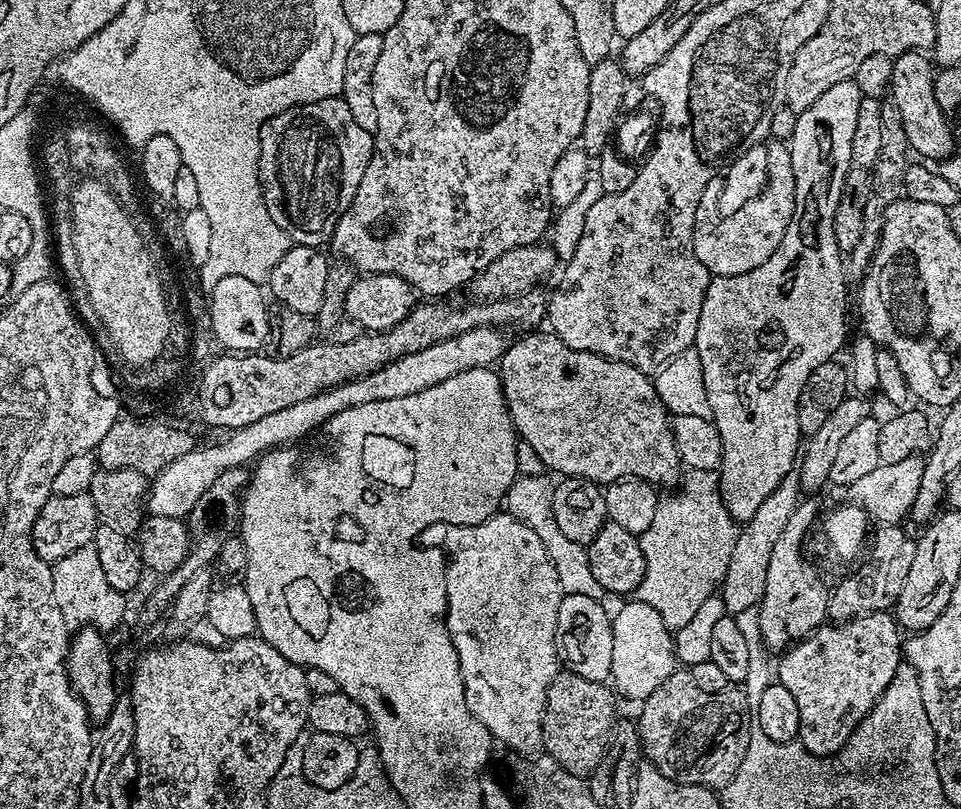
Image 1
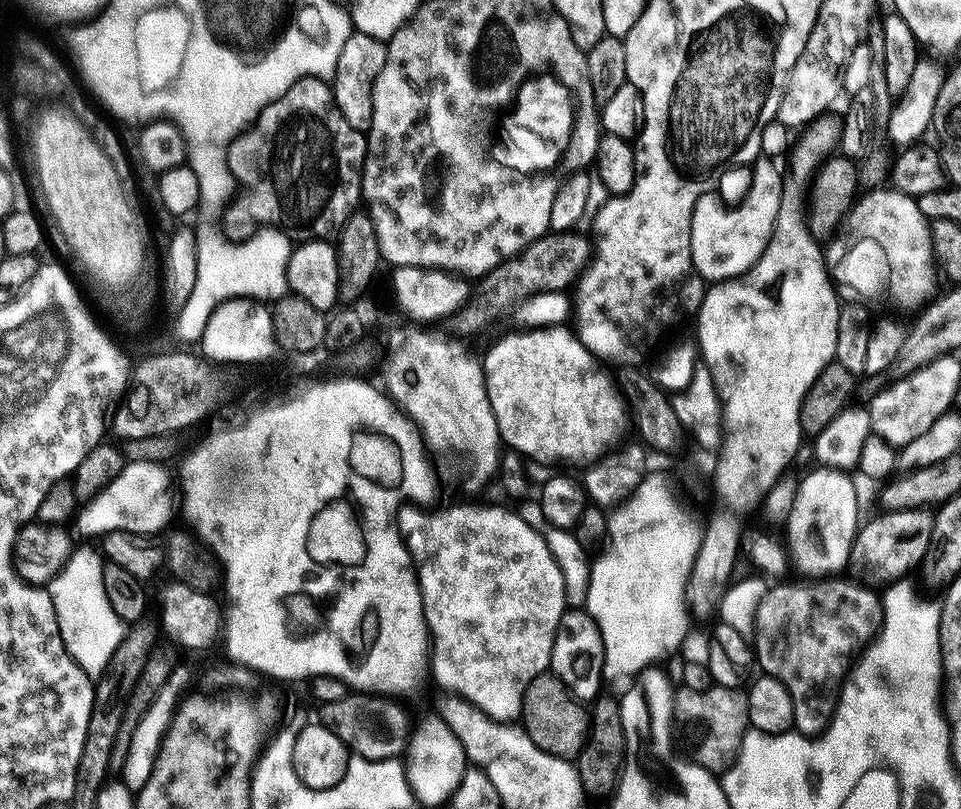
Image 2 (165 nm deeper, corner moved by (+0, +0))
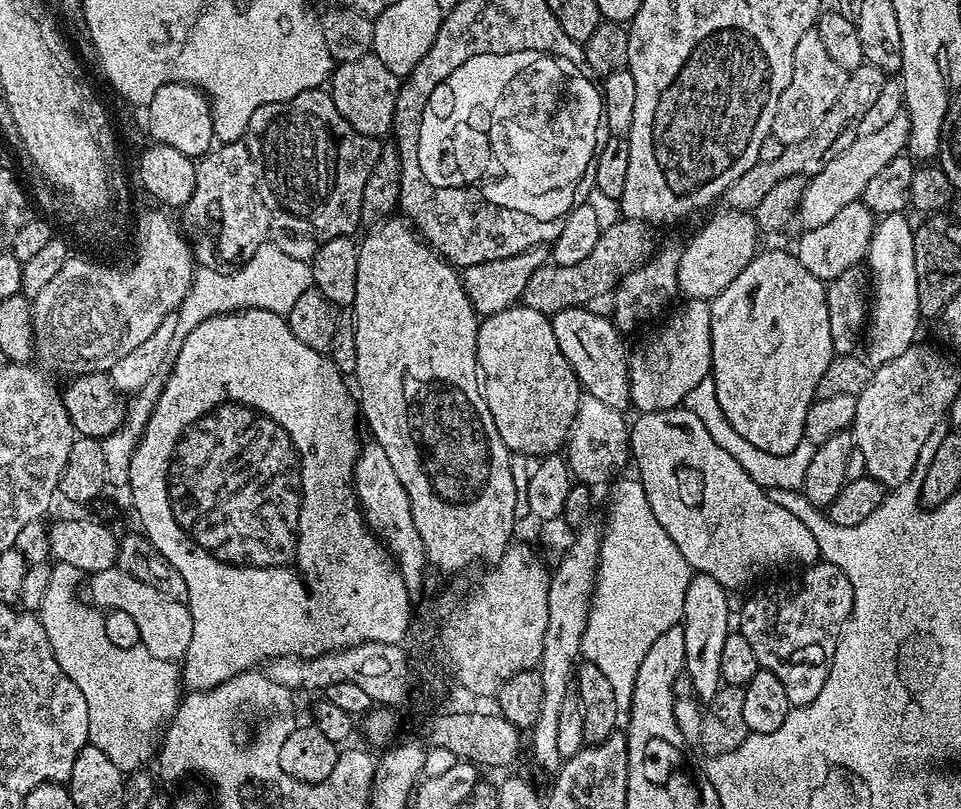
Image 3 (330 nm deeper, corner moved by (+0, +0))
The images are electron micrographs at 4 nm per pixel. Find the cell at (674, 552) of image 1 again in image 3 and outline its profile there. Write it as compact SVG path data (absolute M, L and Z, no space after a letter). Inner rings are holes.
M619 480L608 500L608 521L600 537L596 590L580 650L587 663L606 674L618 706L627 710L632 707L638 668L650 646L654 646L654 638L681 623L690 569L670 534L662 530L649 489L647 492L636 480Z

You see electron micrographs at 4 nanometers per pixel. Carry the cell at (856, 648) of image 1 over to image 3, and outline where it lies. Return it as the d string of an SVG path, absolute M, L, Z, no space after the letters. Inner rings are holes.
M817 562L799 575L797 580L772 584L754 593L745 602L738 624L738 631L750 642L761 669L782 682L792 708L804 708L822 694L822 686L826 686L830 666L834 664L834 650L854 606L850 578L838 566Z

